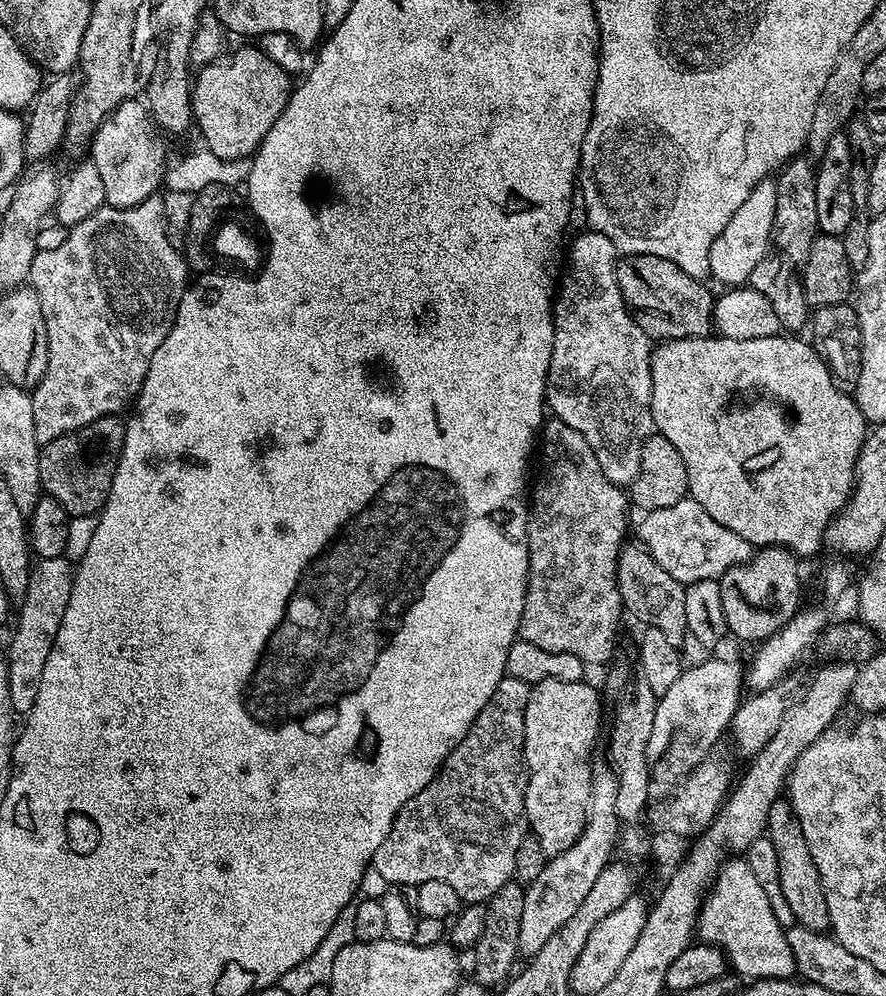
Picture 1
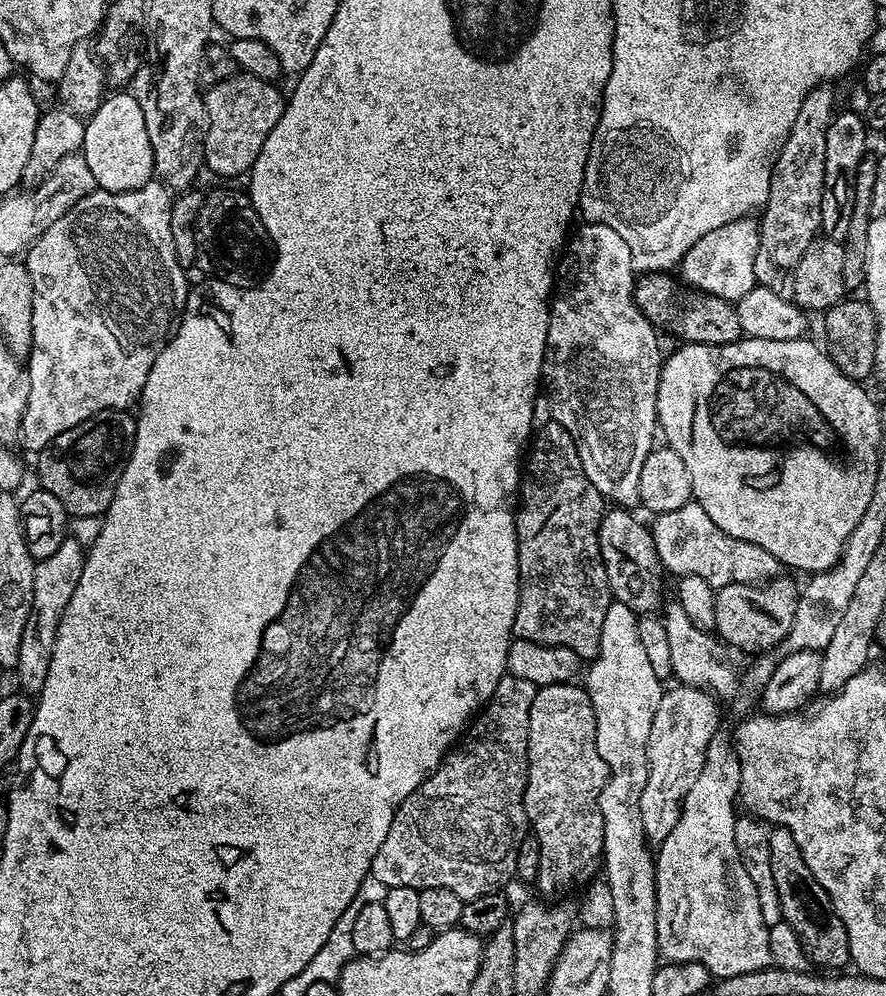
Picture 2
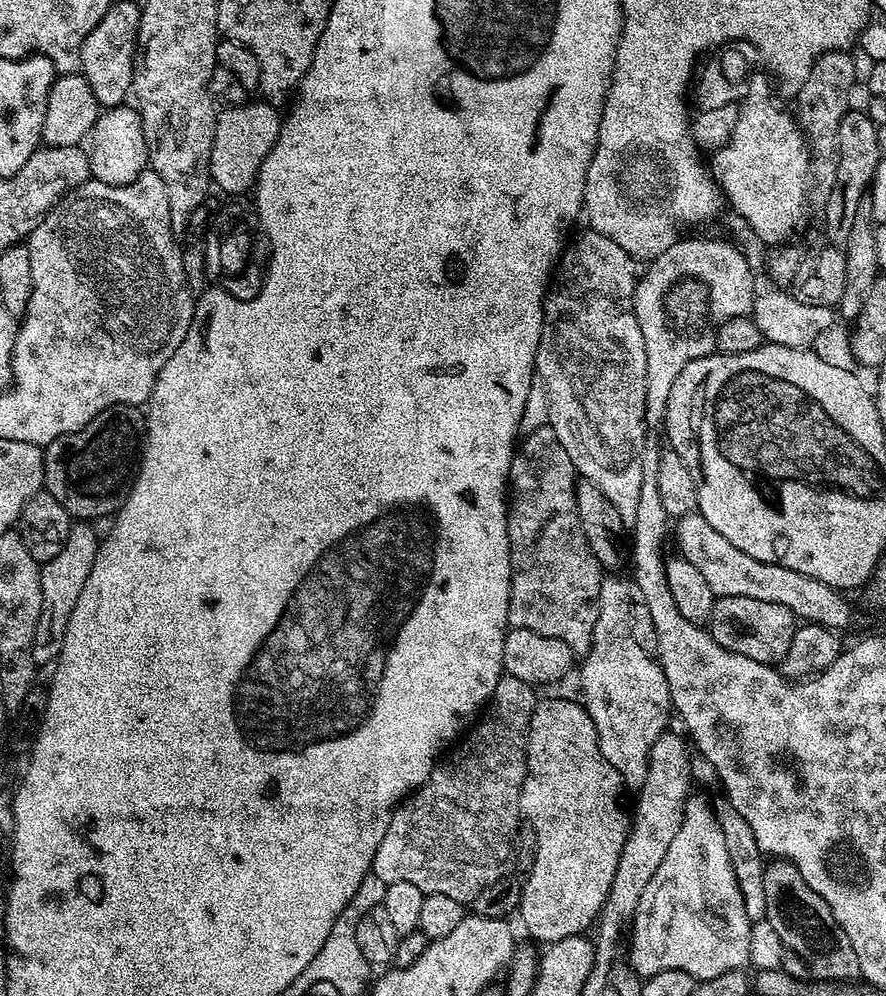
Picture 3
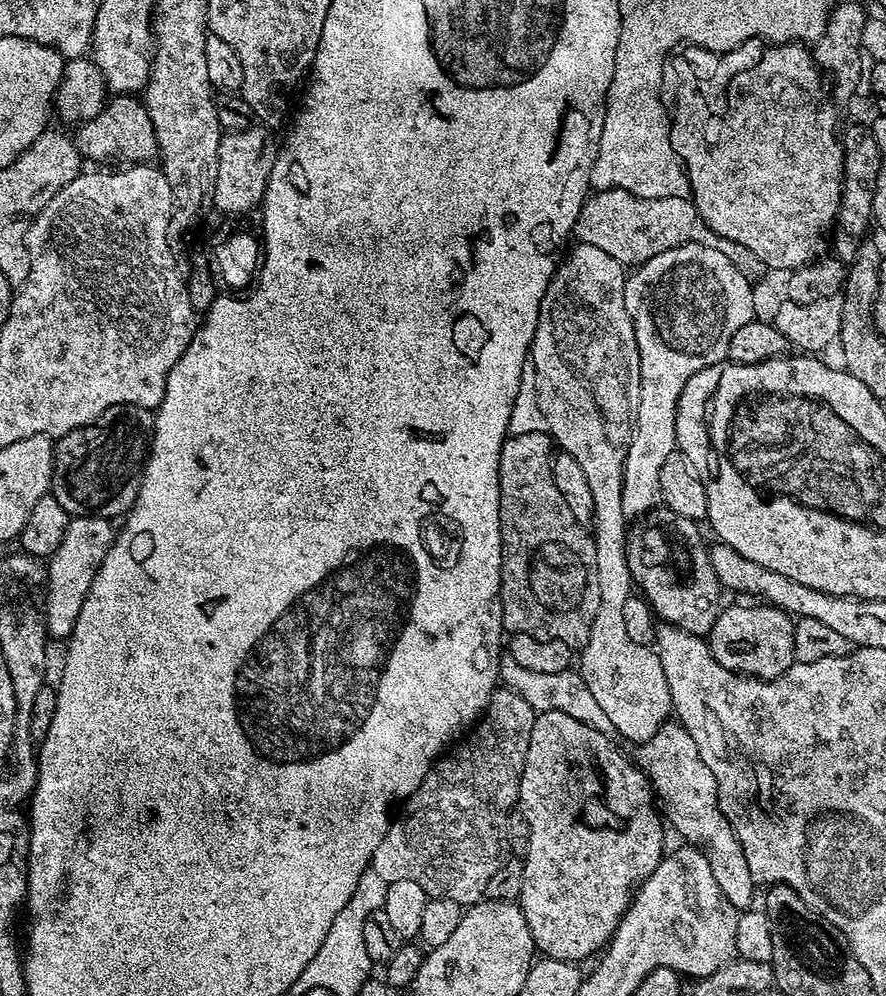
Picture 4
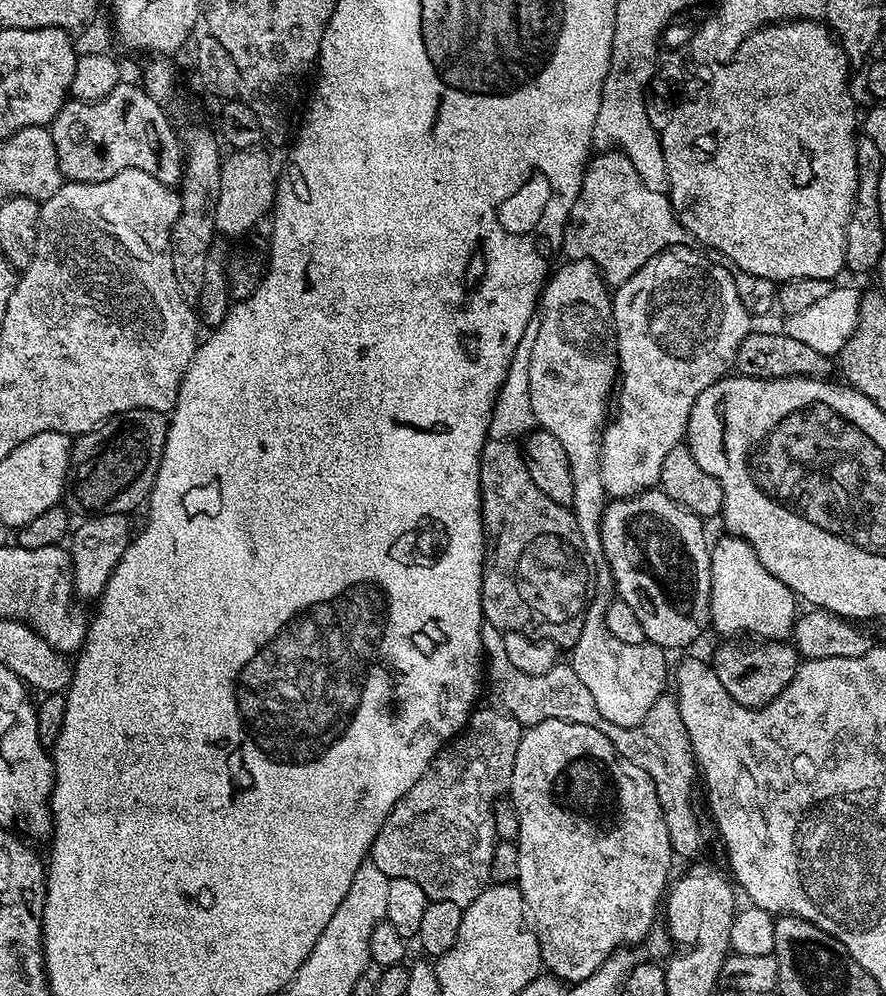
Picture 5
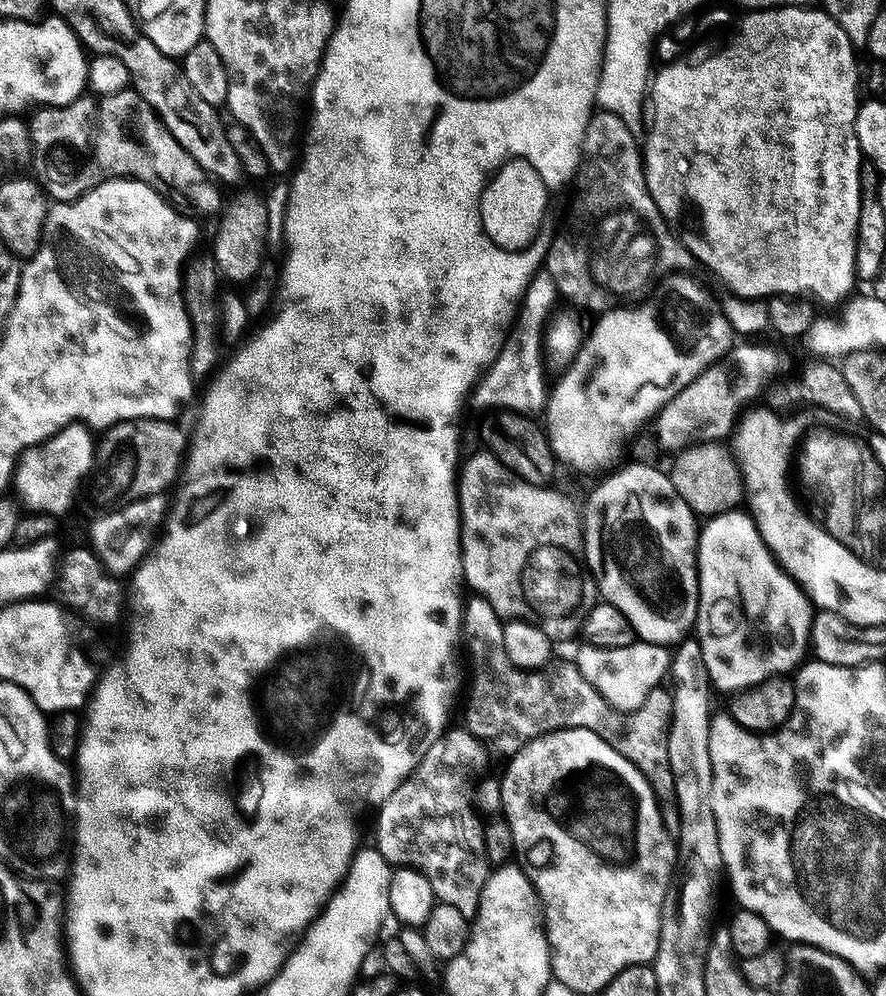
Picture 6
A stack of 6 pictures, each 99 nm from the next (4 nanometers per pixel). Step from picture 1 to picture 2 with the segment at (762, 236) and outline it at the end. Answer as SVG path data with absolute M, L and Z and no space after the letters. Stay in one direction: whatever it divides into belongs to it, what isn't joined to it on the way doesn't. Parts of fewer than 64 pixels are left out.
M746 215L741 220L730 222L726 226L718 226L718 230L710 230L703 238L698 238L694 246L685 254L678 265L679 279L689 289L703 292L706 296L717 296L729 302L741 300L750 290L757 287L756 275L754 274L754 258L758 254L758 242L760 241L759 223L751 215Z

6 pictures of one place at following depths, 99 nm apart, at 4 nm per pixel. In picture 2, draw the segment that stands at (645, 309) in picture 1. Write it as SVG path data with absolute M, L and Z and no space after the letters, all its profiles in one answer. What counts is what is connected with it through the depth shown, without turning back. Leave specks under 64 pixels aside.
M649 272L641 275L636 281L634 298L638 310L642 310L642 314L656 329L664 331L665 328L666 331L681 336L681 341L690 344L733 344L734 341L741 339L735 303L717 296L706 296L703 292L688 290L685 291L683 304L680 301L681 285L668 276L671 275L664 272Z

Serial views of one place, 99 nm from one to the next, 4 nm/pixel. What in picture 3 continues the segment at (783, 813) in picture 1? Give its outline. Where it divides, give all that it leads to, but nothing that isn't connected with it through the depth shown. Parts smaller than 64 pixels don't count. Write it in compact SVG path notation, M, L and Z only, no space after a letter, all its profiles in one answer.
M772 858L764 865L764 877L762 886L766 886L766 914L764 920L769 922L784 943L785 949L796 956L801 956L808 963L807 975L814 980L854 980L861 979L860 967L858 966L858 954L854 954L854 946L850 946L850 938L842 926L834 918L830 906L822 898L822 894L814 894L806 878L794 866L794 862L783 858Z

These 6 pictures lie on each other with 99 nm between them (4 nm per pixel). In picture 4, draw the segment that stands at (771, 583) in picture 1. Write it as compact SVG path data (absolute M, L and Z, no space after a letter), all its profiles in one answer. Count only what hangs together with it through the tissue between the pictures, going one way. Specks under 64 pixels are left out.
M744 602L721 607L714 626L708 631L708 649L716 661L731 672L755 676L757 680L777 680L794 662L793 617L763 602Z

